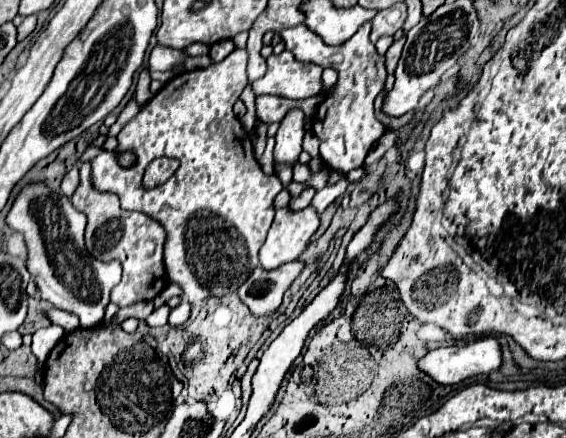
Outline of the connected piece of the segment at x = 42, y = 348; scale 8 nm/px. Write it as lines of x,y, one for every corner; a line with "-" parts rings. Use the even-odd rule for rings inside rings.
51,324
51,326
47,326
47,328
39,328
39,330
33,334
31,350
33,350
33,354
37,356
37,360
39,360
41,366
45,364
49,352
55,348
55,344
63,338
63,334
65,334
65,330
63,330
61,326
55,326
55,324

